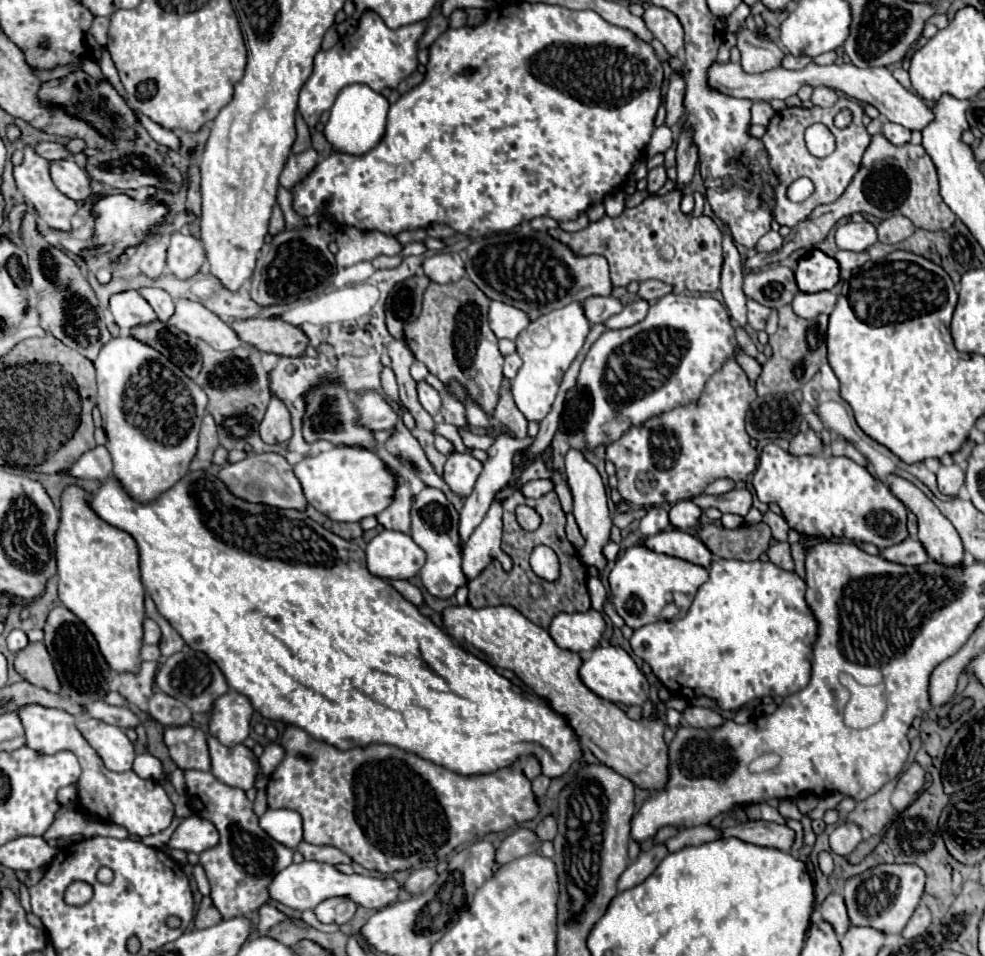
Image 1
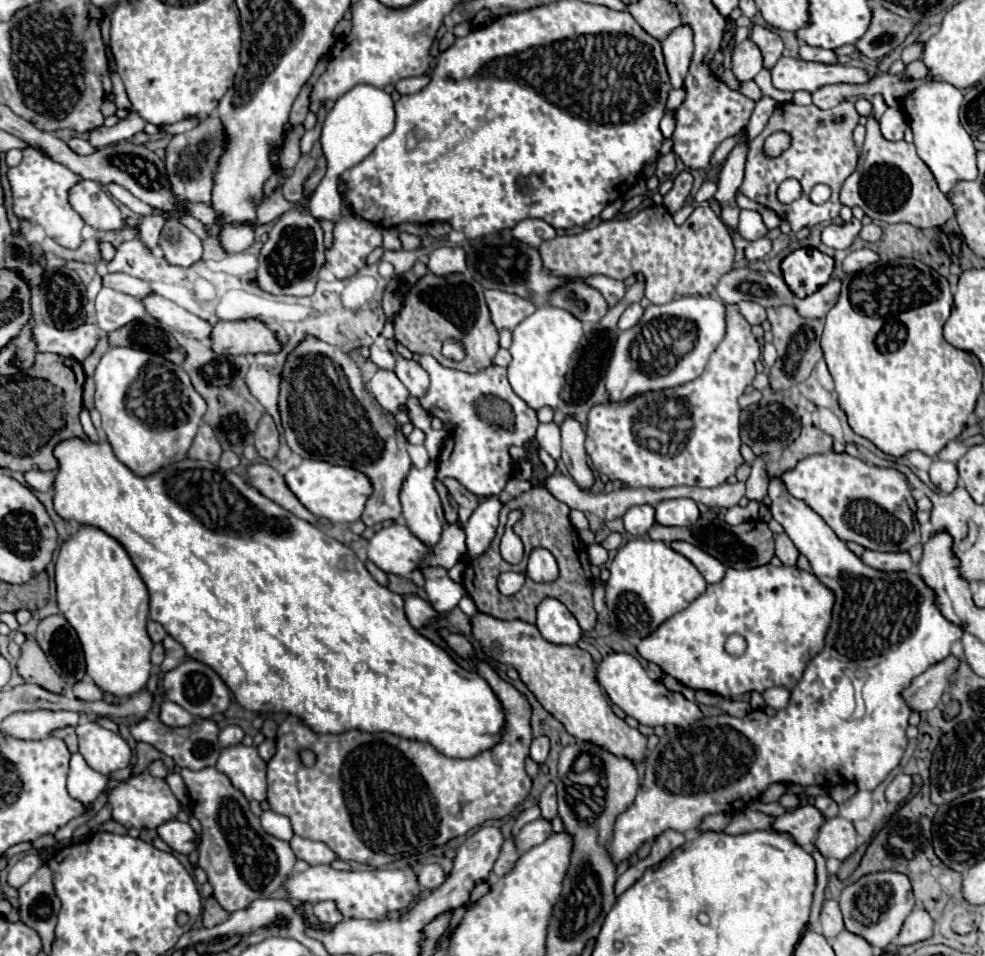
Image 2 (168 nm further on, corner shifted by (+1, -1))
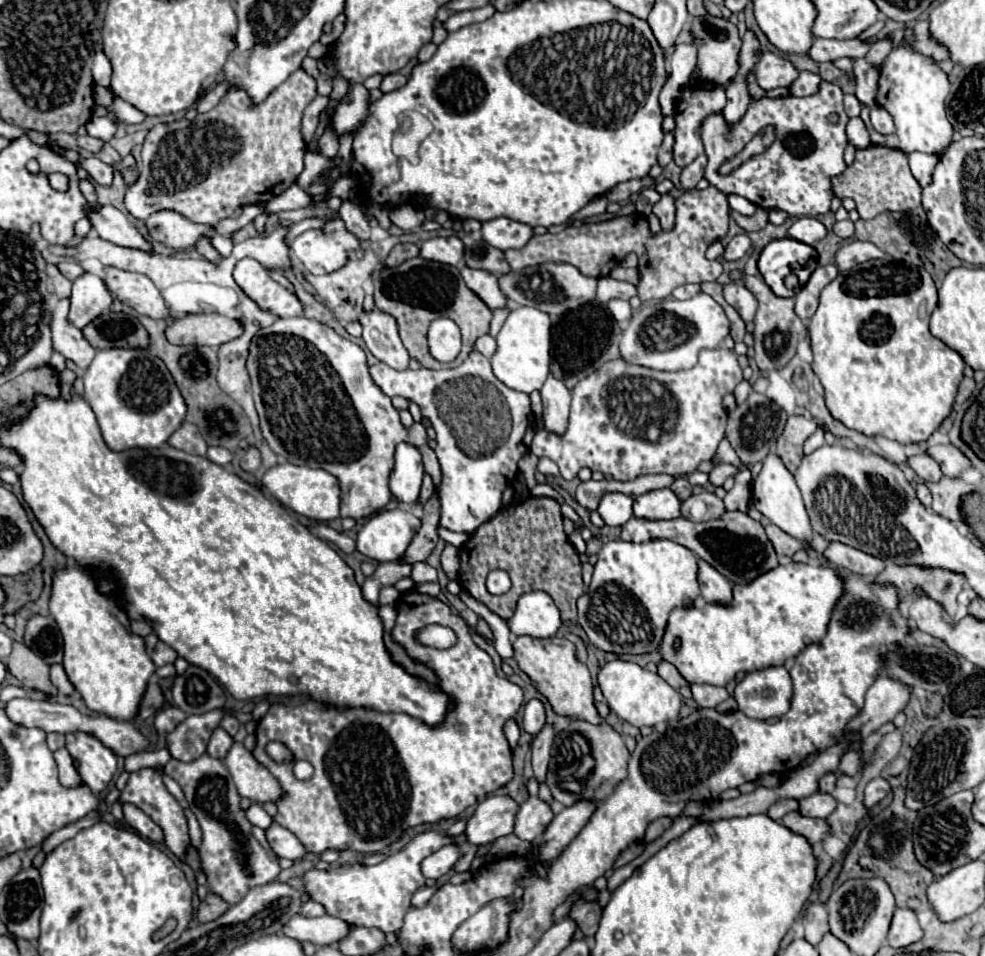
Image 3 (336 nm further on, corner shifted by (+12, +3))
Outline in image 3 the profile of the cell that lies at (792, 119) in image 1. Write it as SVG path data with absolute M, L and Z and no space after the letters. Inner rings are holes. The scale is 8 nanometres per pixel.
M820 81L818 91L808 97L758 97L750 99L748 111L740 121L728 125L722 113L712 113L702 119L700 135L708 155L708 165L704 169L704 179L714 185L718 191L730 195L736 193L746 197L762 209L782 209L792 217L816 217L830 211L832 177L840 175L846 169L844 149L846 141L846 123L848 115L842 105L842 91L838 85ZM838 115L838 123L832 123L828 117ZM774 127L774 143L760 155L750 157L742 167L730 175L720 175L718 167L740 153L744 145L758 135L762 129Z

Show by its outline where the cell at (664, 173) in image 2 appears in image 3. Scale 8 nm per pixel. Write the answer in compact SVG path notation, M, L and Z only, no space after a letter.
M670 131L664 135L664 141L662 141L660 151L658 151L658 163L662 167L666 167L672 161L672 147L674 147L674 133Z

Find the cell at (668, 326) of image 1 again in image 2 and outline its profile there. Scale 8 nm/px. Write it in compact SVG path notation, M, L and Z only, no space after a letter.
M679 297L665 305L649 305L641 321L619 333L605 373L611 403L631 403L651 393L685 385L701 375L711 353L725 335L725 305L717 297Z

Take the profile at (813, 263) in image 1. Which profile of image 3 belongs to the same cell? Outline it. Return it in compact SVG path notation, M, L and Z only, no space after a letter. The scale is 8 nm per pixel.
M784 237L770 241L760 257L758 257L758 269L766 281L766 285L778 295L778 297L792 297L794 291L788 291L784 285L784 279L788 275L798 277L798 287L804 287L812 271L816 269L818 253L814 247L806 243L798 243L796 239Z

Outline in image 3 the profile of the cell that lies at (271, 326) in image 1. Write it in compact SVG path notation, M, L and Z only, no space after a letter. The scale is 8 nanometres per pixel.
M196 313L174 319L166 331L172 345L222 345L242 335L242 325L218 313Z

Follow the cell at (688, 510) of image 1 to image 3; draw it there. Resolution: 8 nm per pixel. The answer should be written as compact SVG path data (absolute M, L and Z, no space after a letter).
M654 489L634 497L634 517L640 519L676 519L680 517L680 501L670 489Z

